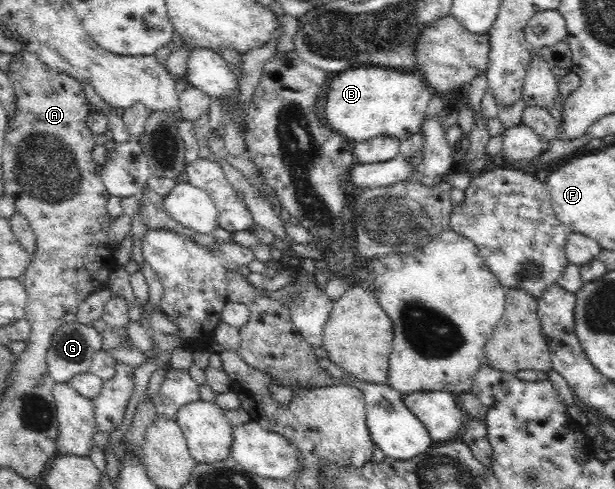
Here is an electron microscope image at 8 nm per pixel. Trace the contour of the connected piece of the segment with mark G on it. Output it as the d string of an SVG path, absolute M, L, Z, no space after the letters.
M77 321L60 325L53 334L51 346L46 355L47 369L55 384L67 384L76 374L89 372L92 359L101 350L102 338L90 325Z

